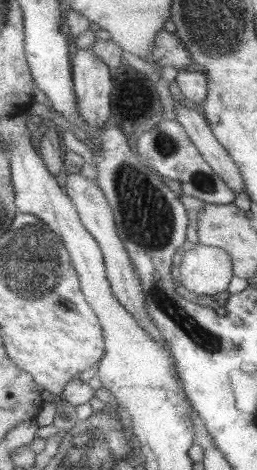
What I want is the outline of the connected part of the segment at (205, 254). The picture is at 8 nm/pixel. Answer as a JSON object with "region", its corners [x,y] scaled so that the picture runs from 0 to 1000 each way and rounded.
{"region":[[[759,523],[724,538],[704,538],[689,557],[700,572],[700,587],[689,591],[693,602],[767,628],[837,630],[837,626],[875,621],[891,613],[899,591],[918,585],[899,543],[868,528],[837,523]]]}

